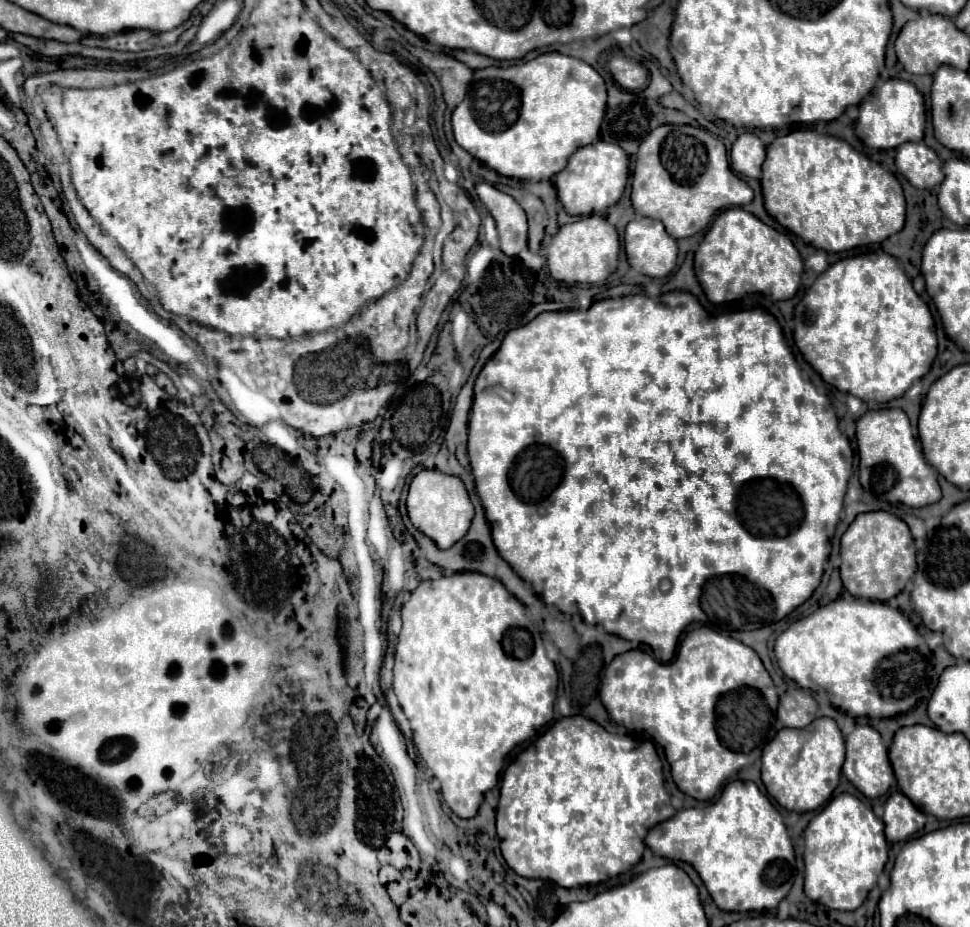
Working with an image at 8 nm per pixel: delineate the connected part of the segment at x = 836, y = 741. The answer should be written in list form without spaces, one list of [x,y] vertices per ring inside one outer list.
[[[819,717],[801,729],[781,729],[762,750],[761,779],[767,793],[785,809],[805,813],[829,801],[841,775],[845,741],[831,717]]]

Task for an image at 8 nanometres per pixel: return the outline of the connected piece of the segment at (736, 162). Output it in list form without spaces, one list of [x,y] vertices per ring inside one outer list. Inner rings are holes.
[[[743,133],[731,147],[731,168],[739,175],[759,179],[765,161],[765,145],[753,133]]]

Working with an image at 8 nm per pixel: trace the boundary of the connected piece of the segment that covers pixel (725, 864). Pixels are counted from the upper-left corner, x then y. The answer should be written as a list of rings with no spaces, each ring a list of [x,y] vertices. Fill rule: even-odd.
[[[731,781],[715,803],[677,811],[665,823],[659,823],[657,827],[649,829],[645,845],[659,857],[693,865],[693,869],[705,883],[711,899],[721,911],[775,909],[793,885],[793,881],[789,881],[795,873],[795,851],[791,837],[779,811],[771,805],[771,801],[759,791],[753,781]]]

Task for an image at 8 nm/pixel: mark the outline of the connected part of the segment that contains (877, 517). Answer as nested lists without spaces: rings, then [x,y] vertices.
[[[871,511],[855,517],[841,537],[841,561],[843,587],[853,597],[869,601],[893,599],[903,591],[907,579],[911,579],[917,569],[915,545],[909,527],[887,511]]]

